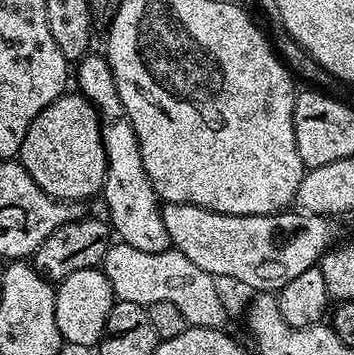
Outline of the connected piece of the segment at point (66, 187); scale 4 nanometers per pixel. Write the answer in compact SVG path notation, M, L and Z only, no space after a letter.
M65 93L58 96L34 121L30 121L30 129L26 129L26 141L22 141L18 161L34 177L34 181L47 195L55 199L67 199L69 201L88 201L91 195L99 196L104 190L104 178L106 177L106 149L102 141L102 129L100 118L94 109L94 105L85 95L79 93Z

